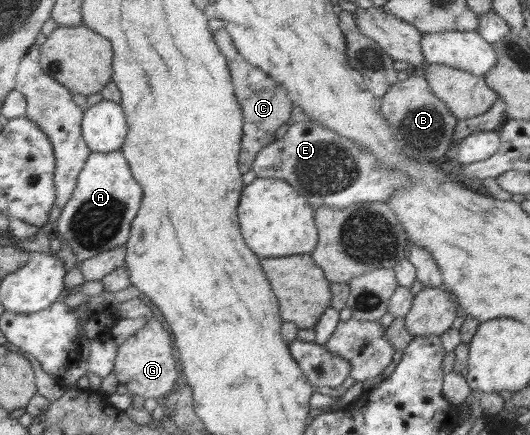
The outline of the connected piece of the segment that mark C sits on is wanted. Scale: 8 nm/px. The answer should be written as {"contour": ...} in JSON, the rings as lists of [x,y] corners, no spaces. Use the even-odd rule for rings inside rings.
{"contour":[[[223,27],[214,32],[214,41],[217,43],[221,54],[226,58],[234,94],[242,110],[243,139],[238,157],[238,167],[241,174],[245,174],[251,170],[251,165],[260,151],[276,140],[275,132],[277,132],[277,129],[294,117],[295,112],[285,88],[275,80],[271,80],[269,75],[264,73],[264,70],[253,66],[247,60],[243,60],[241,54],[235,50],[229,34],[226,30],[223,30]]]}

